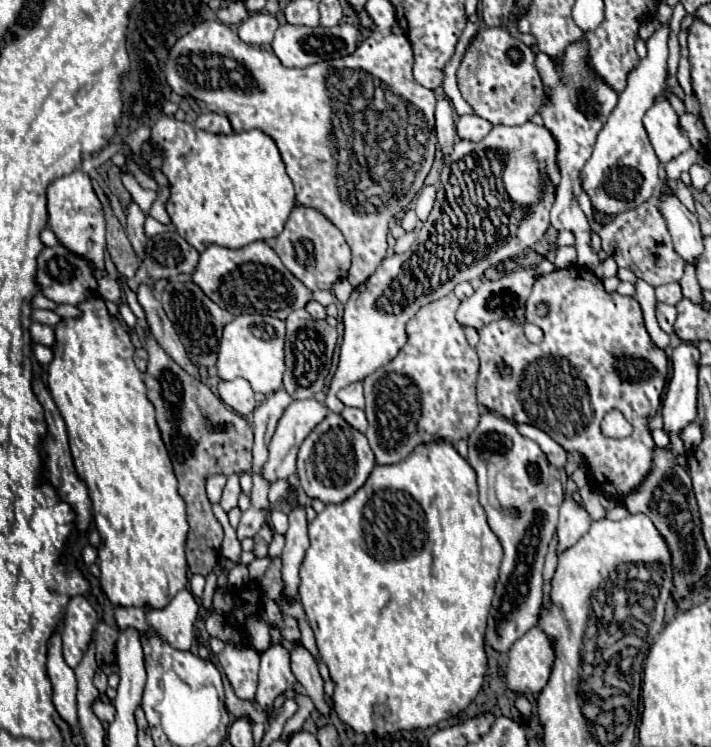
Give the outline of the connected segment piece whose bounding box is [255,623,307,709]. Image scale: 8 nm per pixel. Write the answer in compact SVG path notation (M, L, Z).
M269 623L271 633L271 645L267 651L261 653L261 669L259 669L259 687L257 687L257 705L261 709L271 709L277 695L285 691L297 691L299 695L305 695L305 687L295 679L291 671L291 659L289 651L281 645L281 629L273 627Z

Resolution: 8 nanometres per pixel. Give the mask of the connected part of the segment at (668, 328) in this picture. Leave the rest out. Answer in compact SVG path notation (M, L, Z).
M657 303L657 321L665 333L673 333L673 323L677 321L677 309L665 303Z

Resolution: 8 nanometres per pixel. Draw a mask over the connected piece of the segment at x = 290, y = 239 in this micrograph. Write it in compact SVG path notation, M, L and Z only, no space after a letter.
M305 205L293 207L283 233L277 235L275 239L275 251L281 257L283 265L311 291L319 291L319 289L329 291L335 281L347 277L351 265L349 263L351 251L341 231L337 231L337 227L329 223L329 219L321 215L321 211Z

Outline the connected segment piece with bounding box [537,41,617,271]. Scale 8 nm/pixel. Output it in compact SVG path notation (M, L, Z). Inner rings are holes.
M579 41L579 43L573 43L567 47L565 61L561 65L561 69L563 69L561 73L553 67L553 61L543 53L537 55L537 69L539 69L543 83L549 85L551 93L553 93L551 105L543 105L539 113L543 115L545 127L553 133L553 137L559 143L557 163L561 167L561 183L557 187L555 205L551 209L551 225L557 231L571 231L575 235L575 249L577 249L579 265L593 271L601 261L599 261L597 253L591 249L591 227L589 227L583 211L577 205L577 195L581 193L579 171L583 169L589 155L593 153L597 133L601 131L603 123L607 121L607 117L611 115L611 111L617 105L617 93L589 71L585 55L587 55L587 45ZM563 77L567 81L561 81Z

